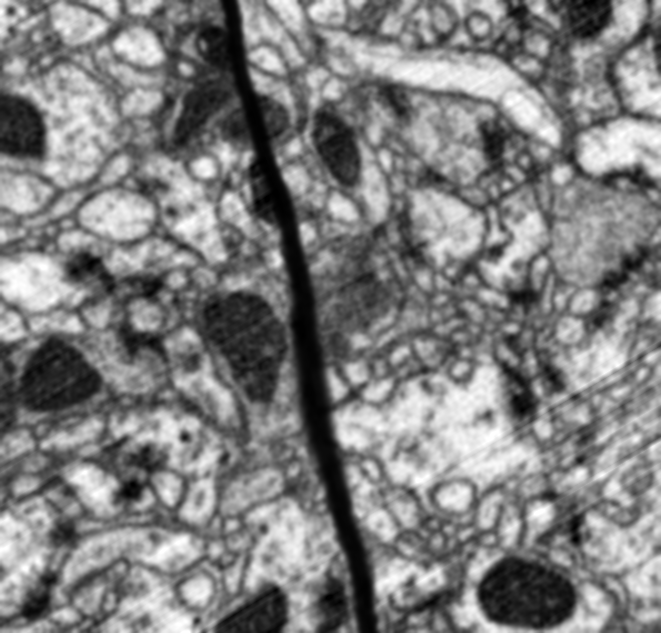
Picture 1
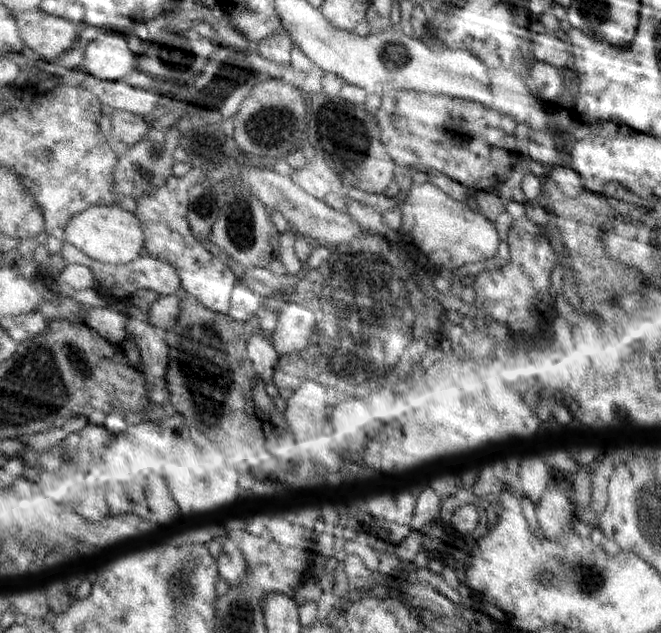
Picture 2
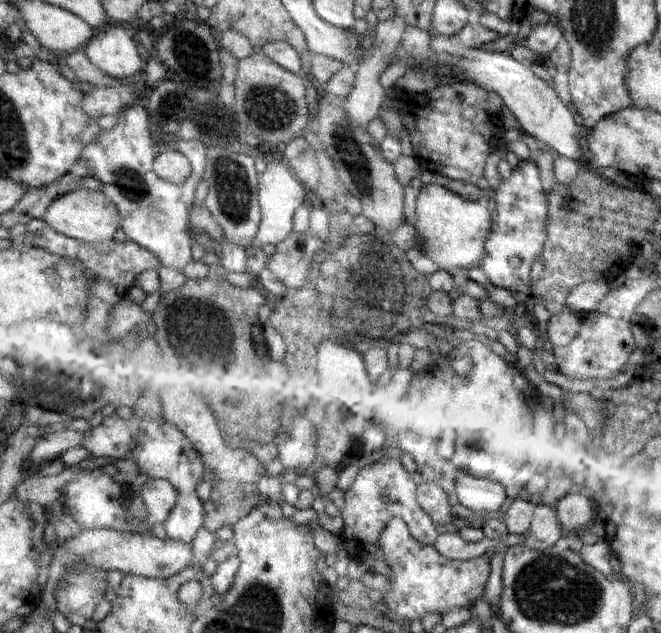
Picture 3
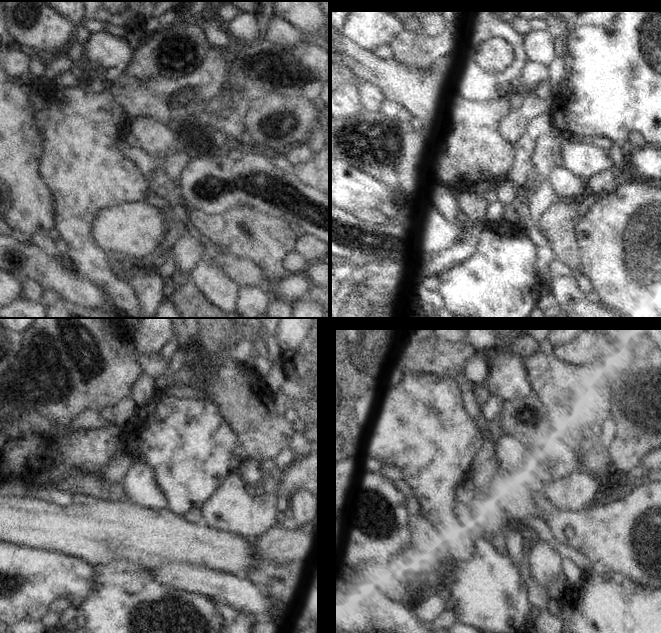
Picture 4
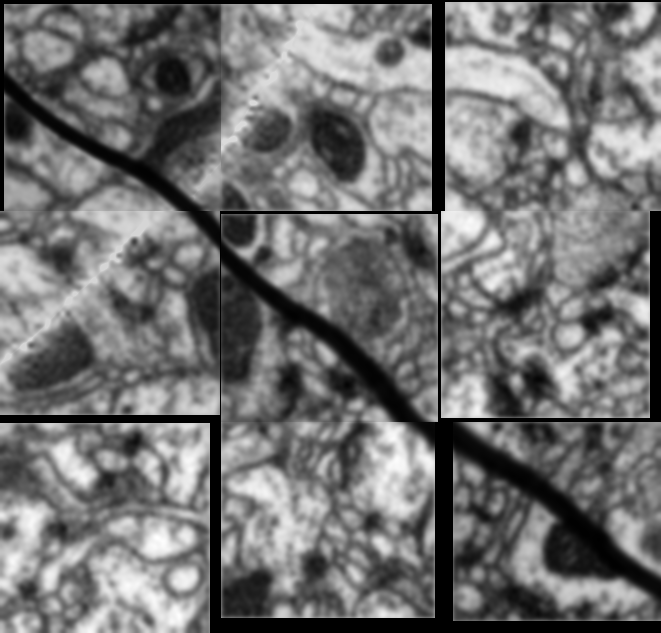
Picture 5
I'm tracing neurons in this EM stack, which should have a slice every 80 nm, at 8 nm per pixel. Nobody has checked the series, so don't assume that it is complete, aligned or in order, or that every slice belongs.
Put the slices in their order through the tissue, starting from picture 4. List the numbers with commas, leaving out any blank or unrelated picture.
4, 2, 5, 1, 3

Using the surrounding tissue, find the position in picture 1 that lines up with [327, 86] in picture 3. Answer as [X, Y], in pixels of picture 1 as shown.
[318, 92]

